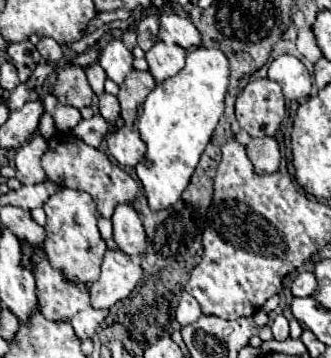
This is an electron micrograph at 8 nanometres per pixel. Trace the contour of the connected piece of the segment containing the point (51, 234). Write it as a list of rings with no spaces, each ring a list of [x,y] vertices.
[[[62,189],[56,195],[52,195],[44,203],[46,211],[46,253],[50,257],[50,263],[54,269],[62,271],[68,279],[78,279],[80,283],[94,283],[100,275],[100,263],[106,253],[106,241],[102,239],[96,221],[98,221],[98,211],[92,201],[92,197],[84,191],[74,191],[74,189]]]

